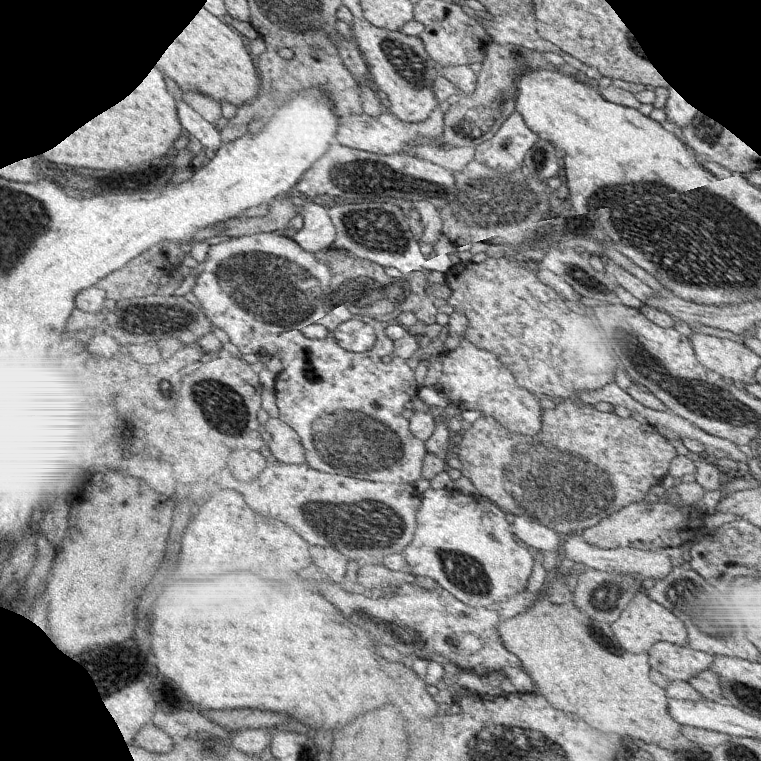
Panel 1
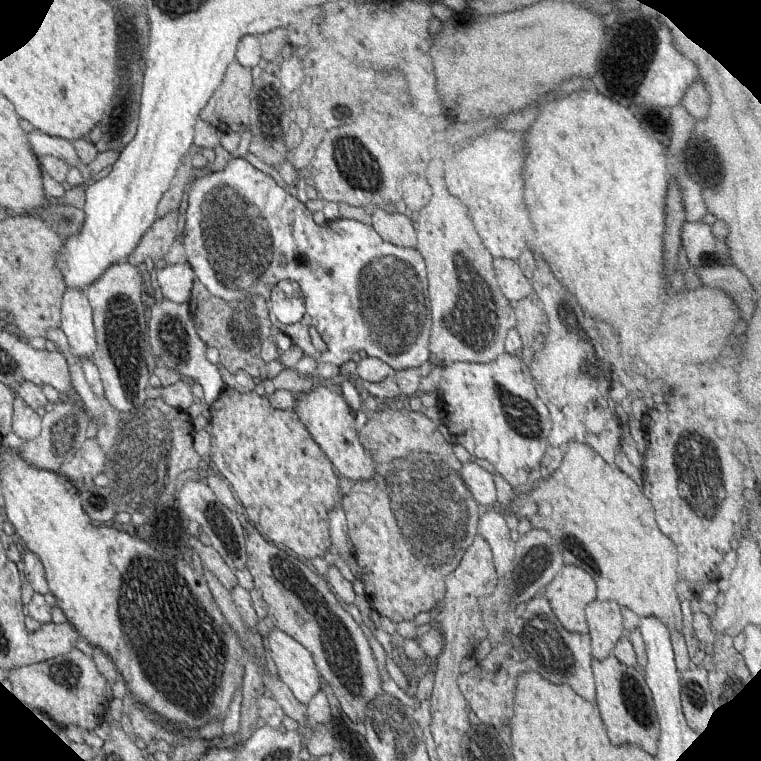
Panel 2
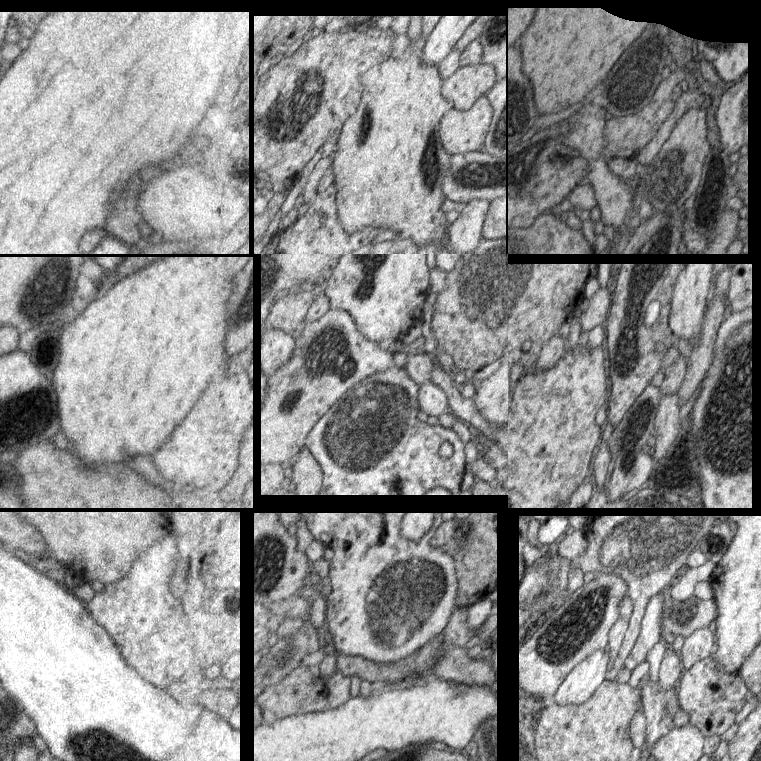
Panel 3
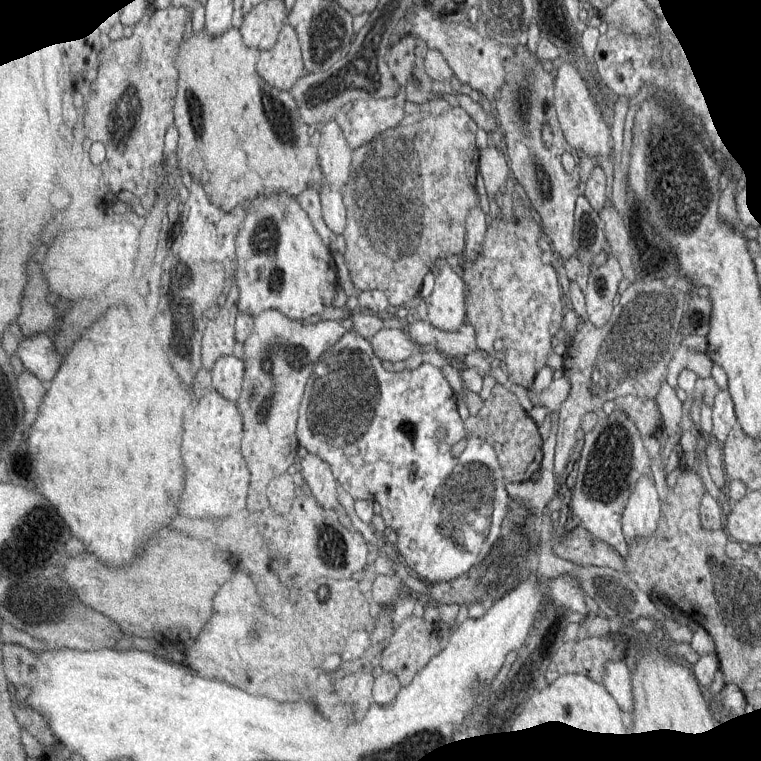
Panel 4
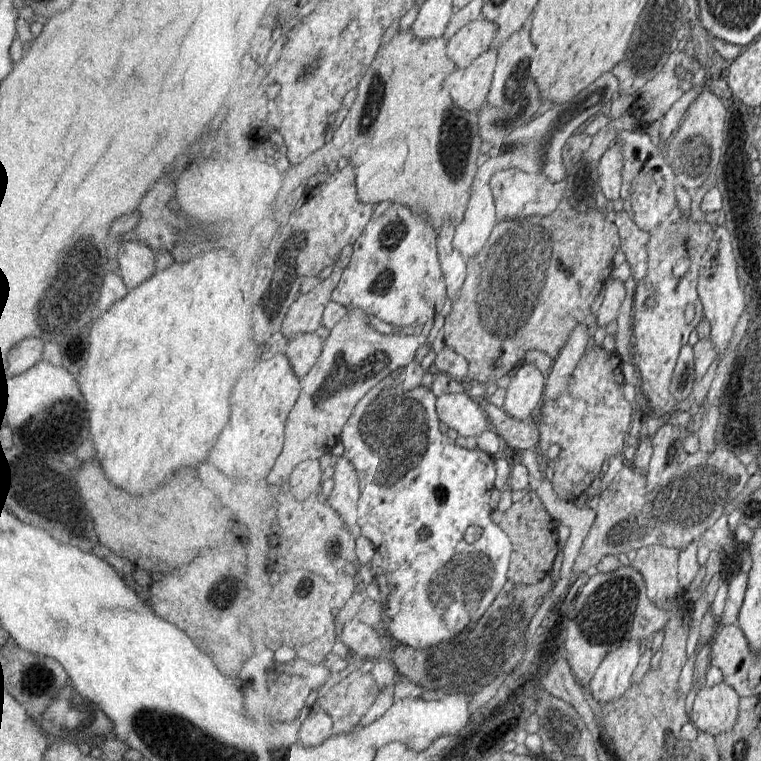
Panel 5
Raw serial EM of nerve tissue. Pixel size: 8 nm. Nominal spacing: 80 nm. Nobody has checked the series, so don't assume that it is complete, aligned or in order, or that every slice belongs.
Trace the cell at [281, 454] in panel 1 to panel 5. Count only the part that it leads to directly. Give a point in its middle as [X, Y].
[343, 499]

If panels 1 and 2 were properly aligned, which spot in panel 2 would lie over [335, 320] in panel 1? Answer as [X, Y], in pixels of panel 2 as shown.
[272, 277]

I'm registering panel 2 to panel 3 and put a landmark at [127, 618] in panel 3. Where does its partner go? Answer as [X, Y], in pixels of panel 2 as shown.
[396, 25]

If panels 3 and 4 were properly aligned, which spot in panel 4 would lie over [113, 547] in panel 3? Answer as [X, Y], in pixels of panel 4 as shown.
[187, 602]

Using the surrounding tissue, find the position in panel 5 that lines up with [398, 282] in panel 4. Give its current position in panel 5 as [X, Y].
[483, 358]

